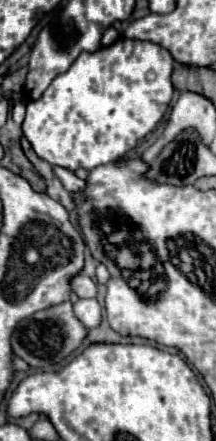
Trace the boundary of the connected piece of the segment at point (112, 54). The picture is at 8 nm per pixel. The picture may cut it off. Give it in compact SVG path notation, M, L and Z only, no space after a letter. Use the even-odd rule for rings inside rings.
M120 38L112 46L102 48L94 54L82 52L66 74L60 74L52 80L40 100L26 104L26 118L22 124L24 136L28 138L36 154L52 166L58 164L68 170L78 170L82 166L86 170L92 170L100 164L114 162L120 156L126 156L128 150L136 148L138 140L152 132L162 120L174 94L170 82L172 68L174 60L166 48L142 40Z

